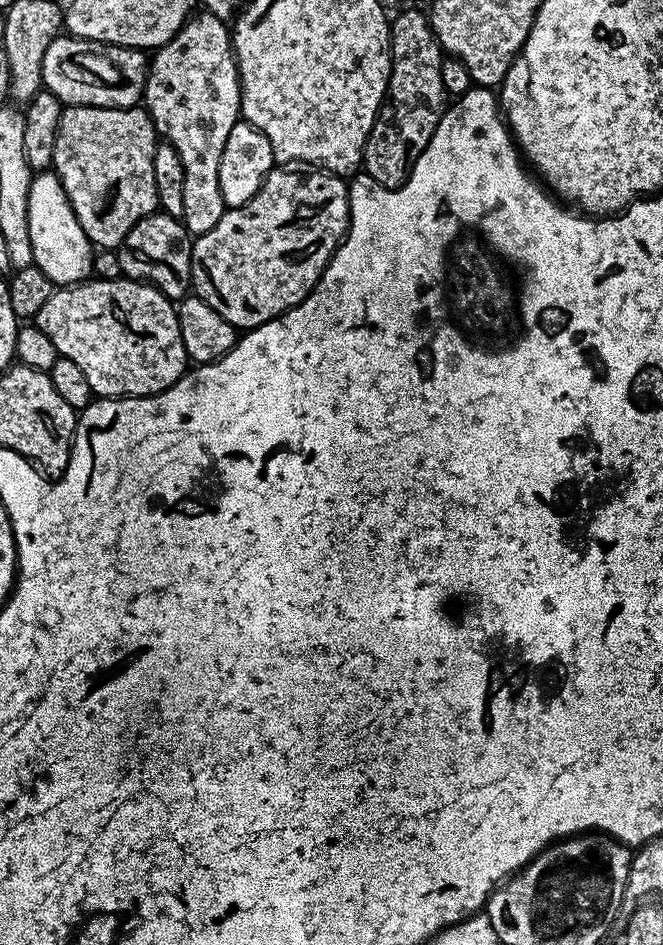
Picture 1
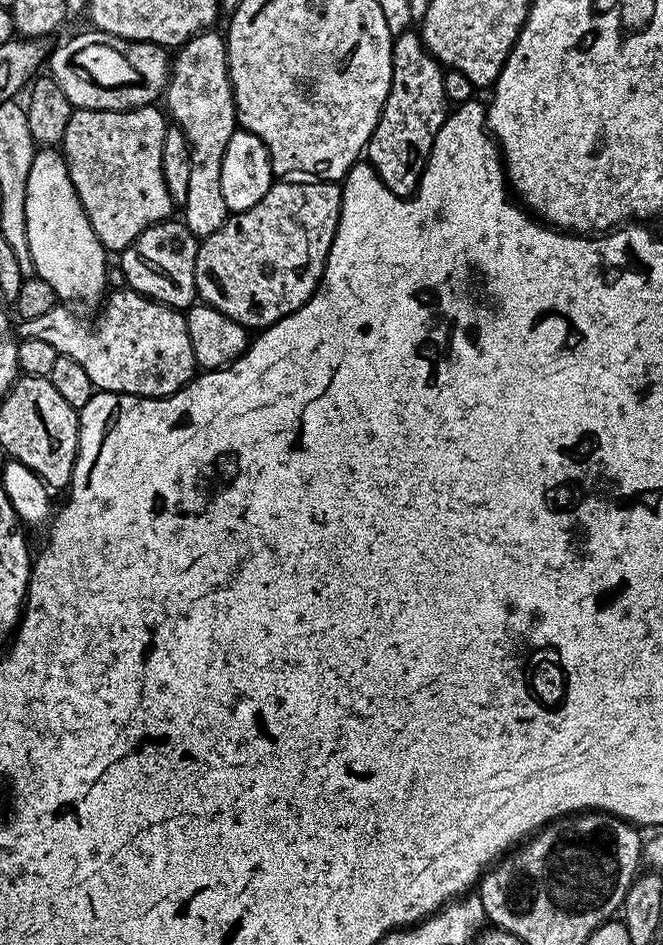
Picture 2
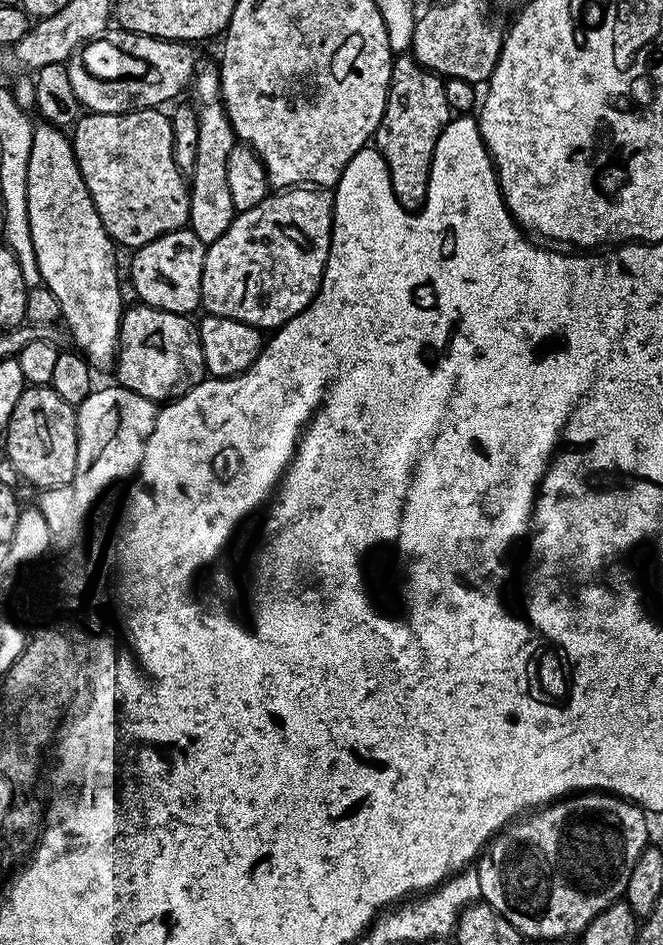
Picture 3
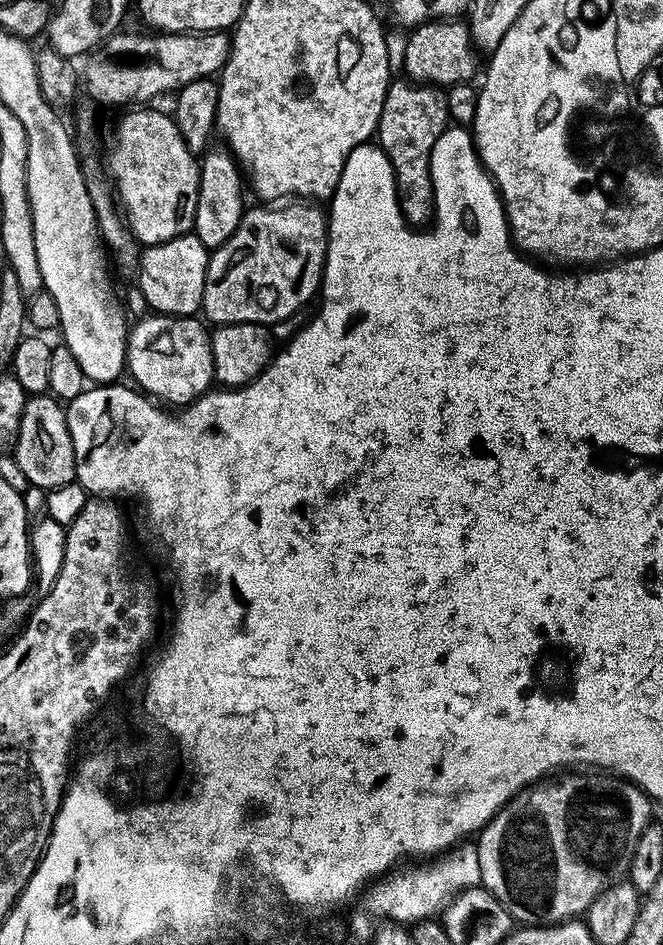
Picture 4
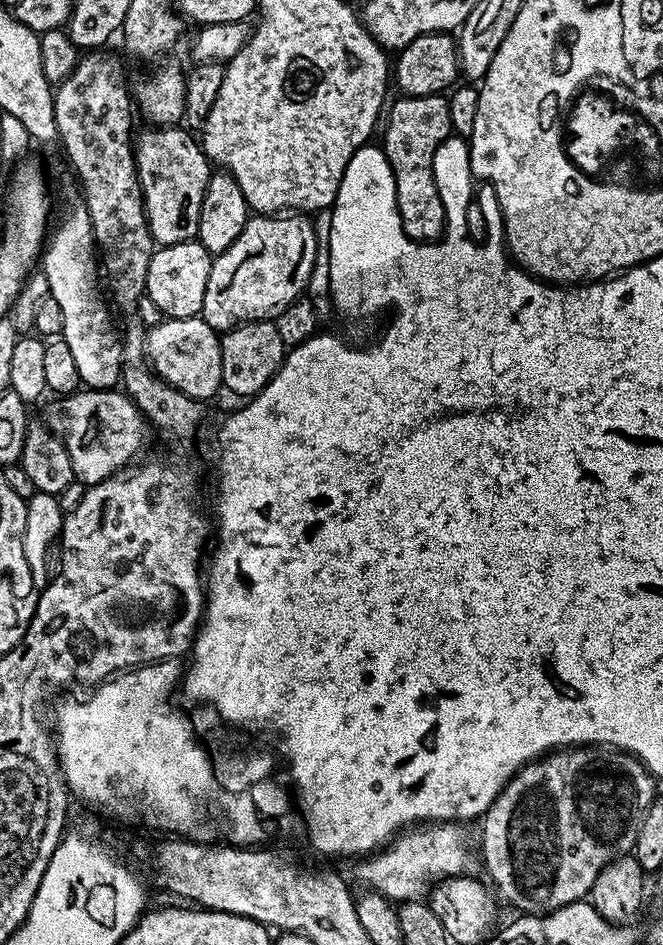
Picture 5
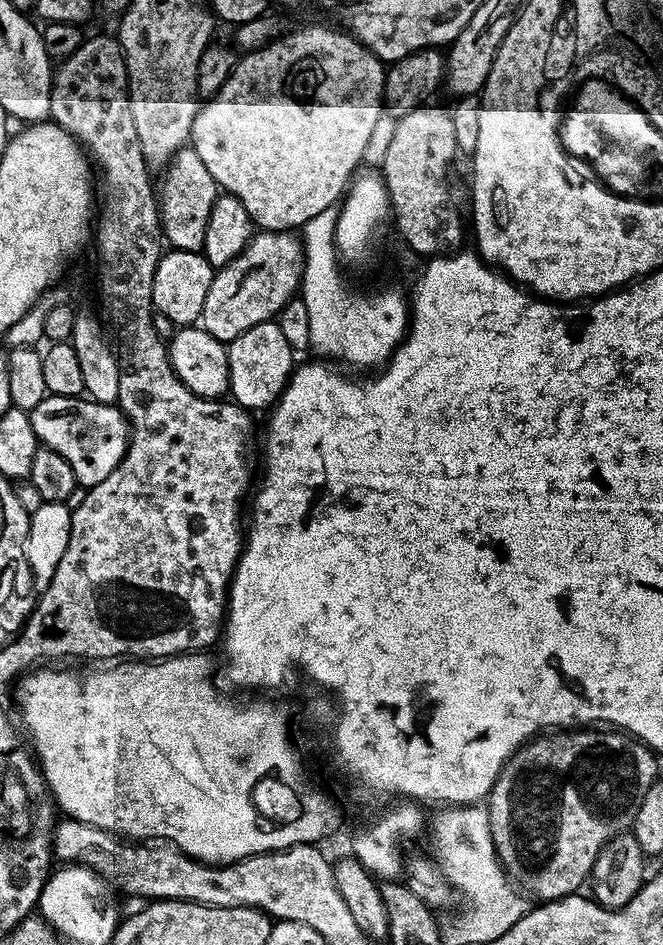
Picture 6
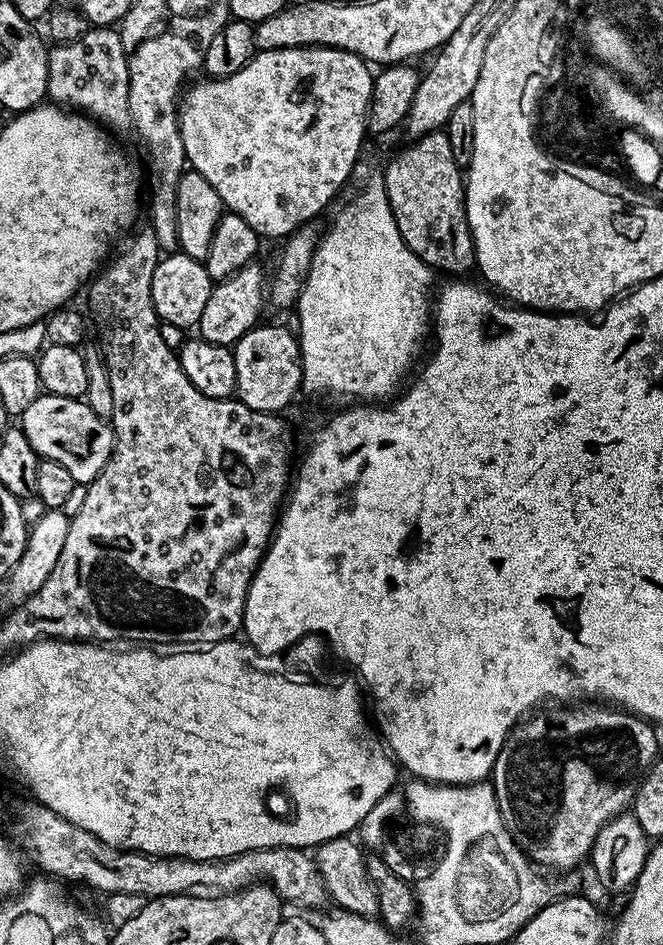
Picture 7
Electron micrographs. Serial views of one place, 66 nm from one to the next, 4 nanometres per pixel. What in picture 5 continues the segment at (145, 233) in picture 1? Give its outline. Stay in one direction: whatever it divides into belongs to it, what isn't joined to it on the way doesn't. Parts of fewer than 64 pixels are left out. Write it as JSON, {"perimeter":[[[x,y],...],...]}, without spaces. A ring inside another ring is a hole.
{"perimeter":[[[199,239],[157,247],[150,258],[145,293],[154,300],[154,305],[167,319],[199,316],[204,310],[206,278],[210,278],[213,259],[213,253],[208,252],[206,246],[200,244]]]}

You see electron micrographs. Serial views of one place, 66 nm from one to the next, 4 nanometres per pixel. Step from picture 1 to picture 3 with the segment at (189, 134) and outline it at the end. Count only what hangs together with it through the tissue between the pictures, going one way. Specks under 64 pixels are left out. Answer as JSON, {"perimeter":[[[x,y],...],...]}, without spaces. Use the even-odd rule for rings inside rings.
{"perimeter":[[[201,67],[194,77],[194,99],[196,117],[198,118],[198,158],[190,174],[190,214],[188,224],[192,232],[207,246],[213,244],[230,226],[237,210],[231,202],[229,183],[227,181],[227,159],[231,148],[238,141],[236,132],[228,120],[228,111],[220,94],[220,69]]]}

